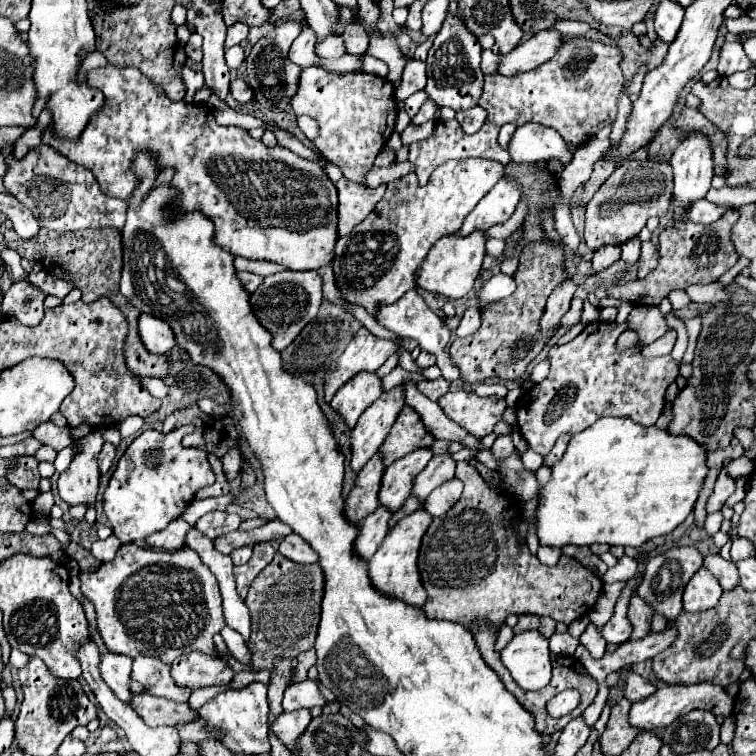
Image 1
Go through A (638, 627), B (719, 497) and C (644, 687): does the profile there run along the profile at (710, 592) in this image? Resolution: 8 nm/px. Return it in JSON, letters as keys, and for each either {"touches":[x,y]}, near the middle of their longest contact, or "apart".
{"A":"apart","B":"apart","C":"apart"}

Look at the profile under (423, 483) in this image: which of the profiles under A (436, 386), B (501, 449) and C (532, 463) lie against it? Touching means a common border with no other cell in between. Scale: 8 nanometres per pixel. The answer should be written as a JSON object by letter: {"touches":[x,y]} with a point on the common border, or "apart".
{"A":"apart","B":"apart","C":"apart"}

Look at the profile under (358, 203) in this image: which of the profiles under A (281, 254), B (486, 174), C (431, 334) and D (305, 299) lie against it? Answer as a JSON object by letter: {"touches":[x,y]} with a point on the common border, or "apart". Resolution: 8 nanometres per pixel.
{"A":{"touches":[336,209]},"B":{"touches":[368,215]},"C":"apart","D":"apart"}

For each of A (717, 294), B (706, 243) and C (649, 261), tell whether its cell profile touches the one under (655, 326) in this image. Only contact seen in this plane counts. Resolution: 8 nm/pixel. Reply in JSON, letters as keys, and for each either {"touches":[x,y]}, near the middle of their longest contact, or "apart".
{"A":"apart","B":{"touches":[645,305]},"C":"apart"}

